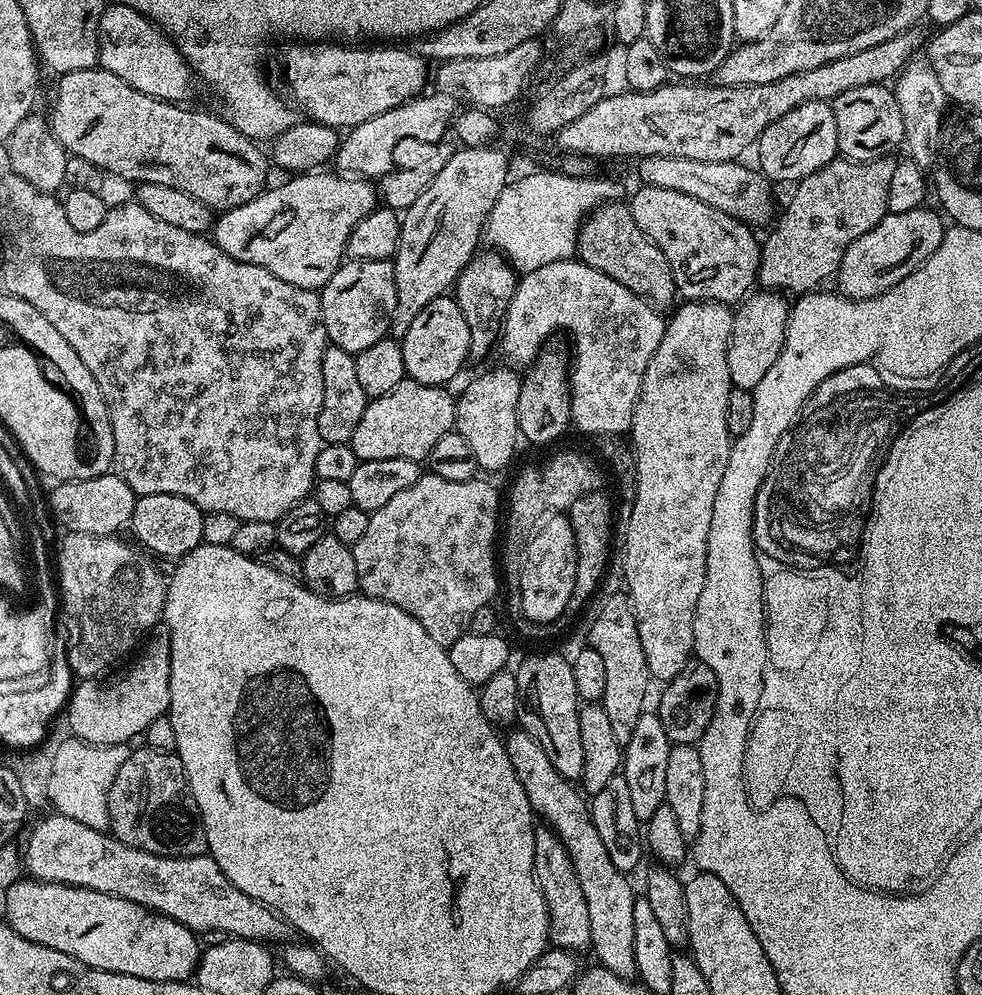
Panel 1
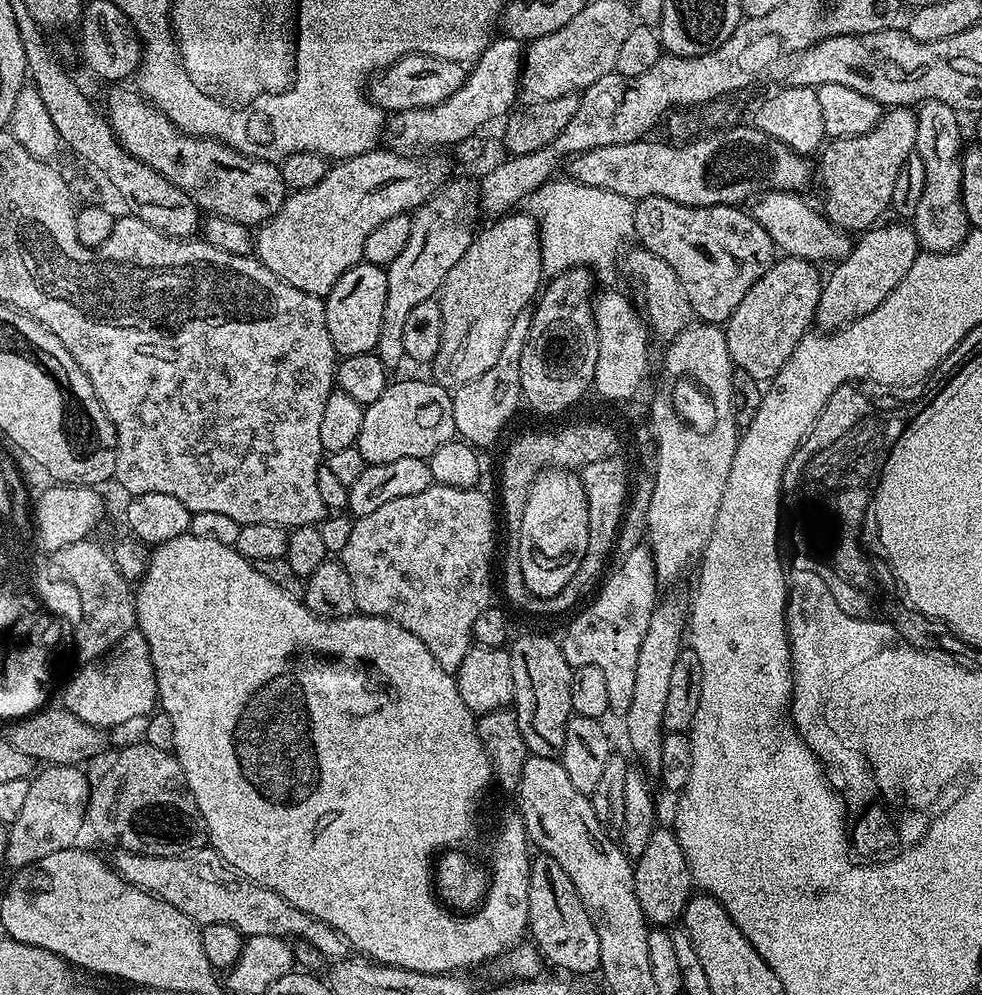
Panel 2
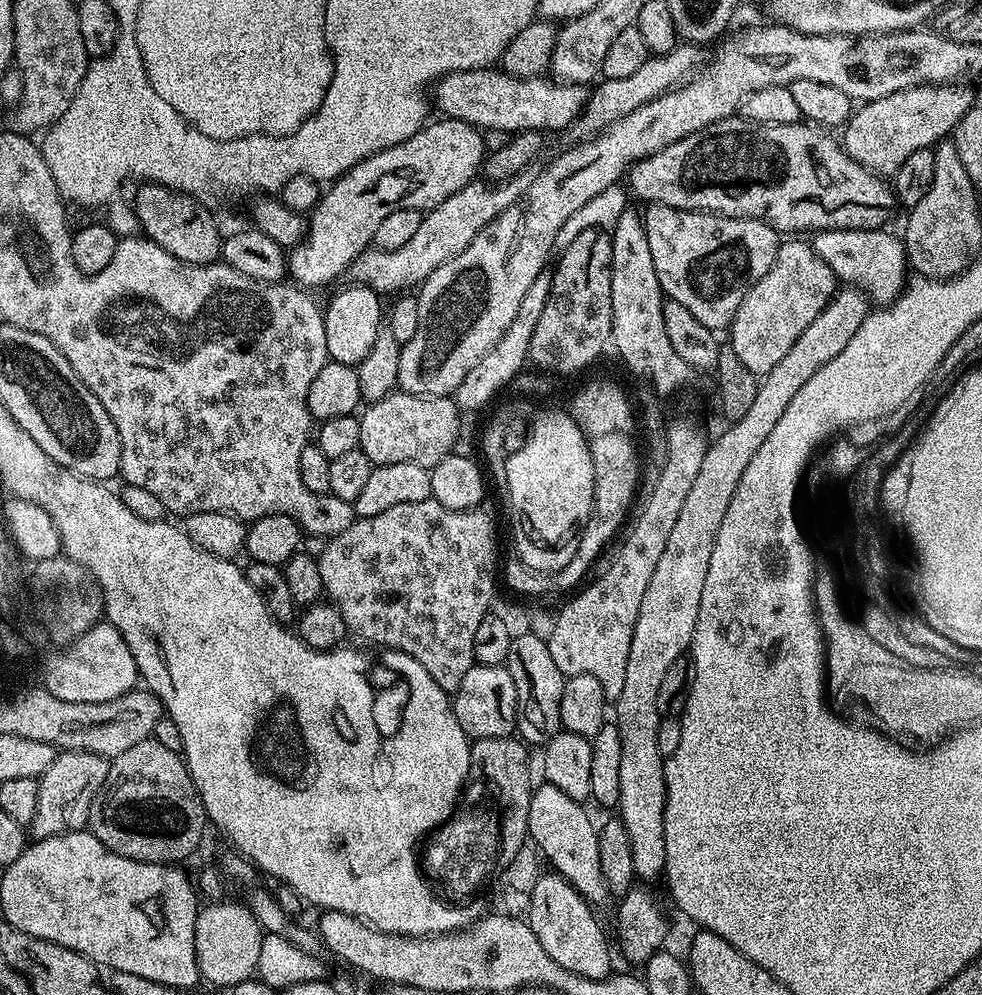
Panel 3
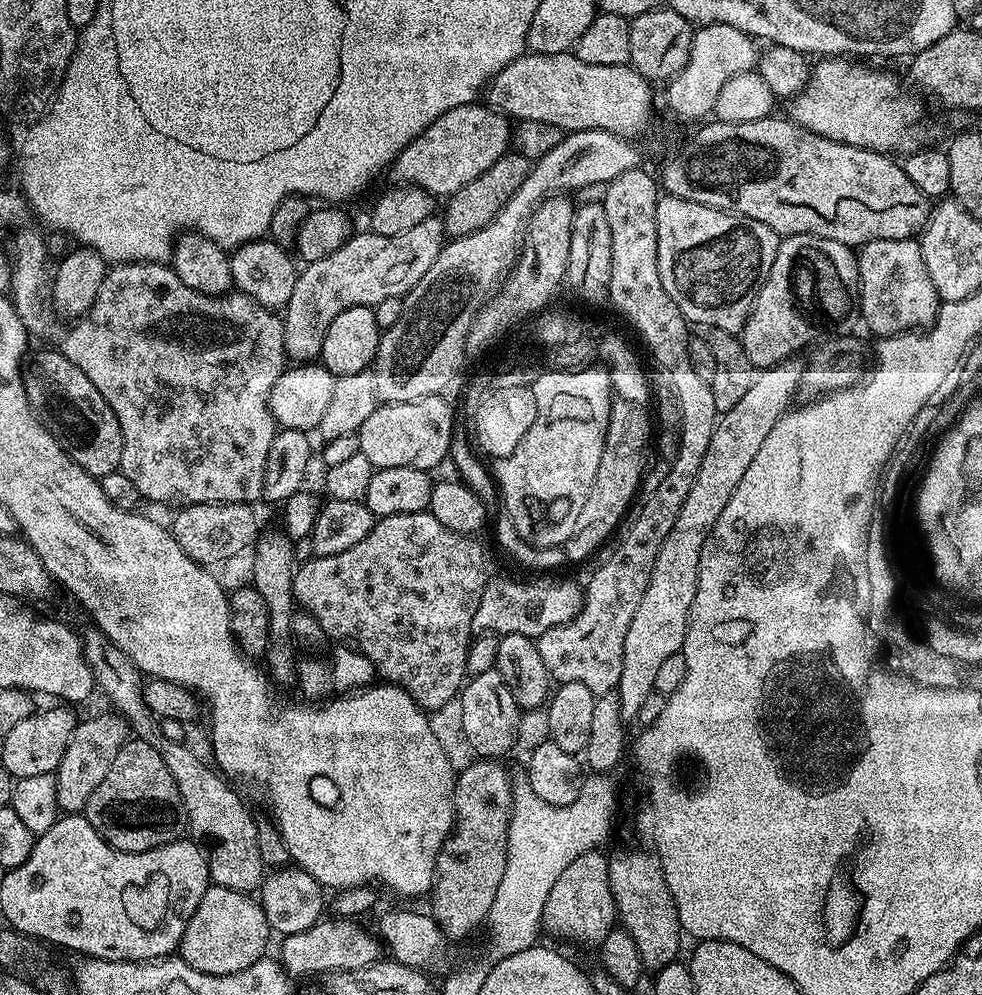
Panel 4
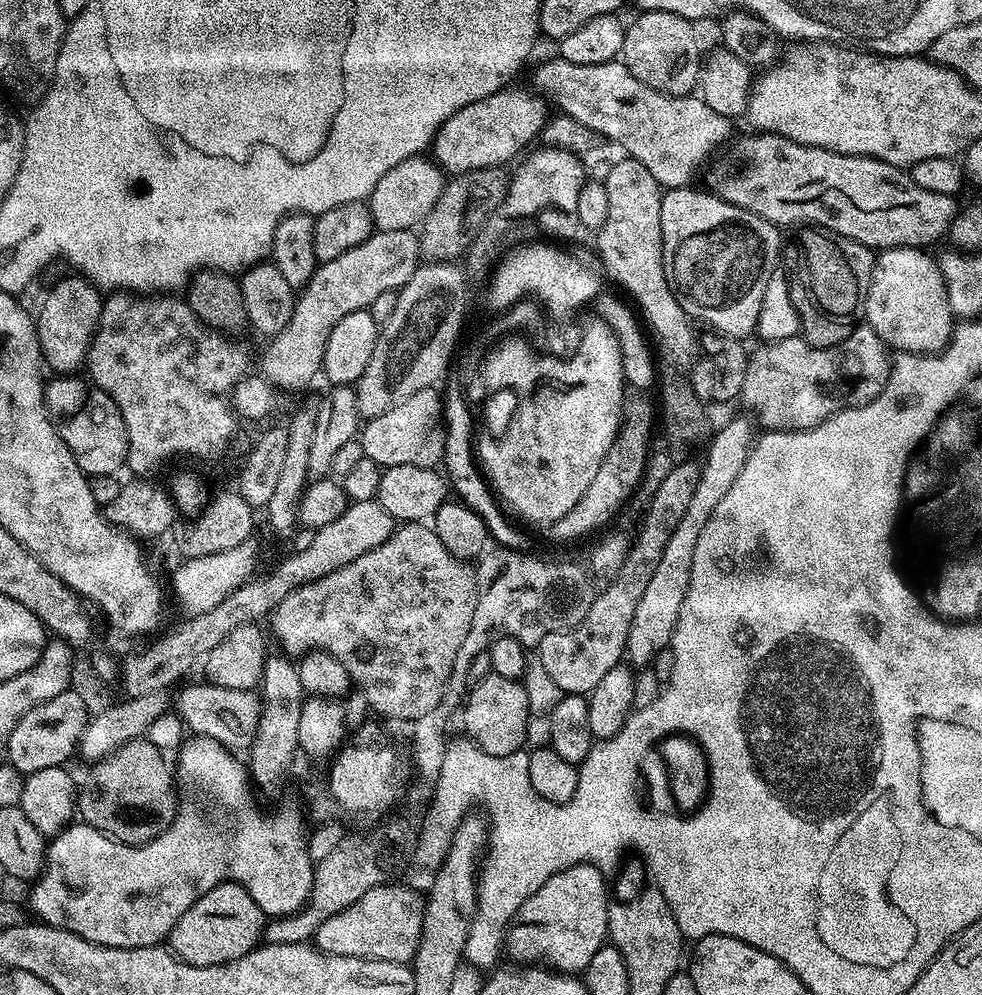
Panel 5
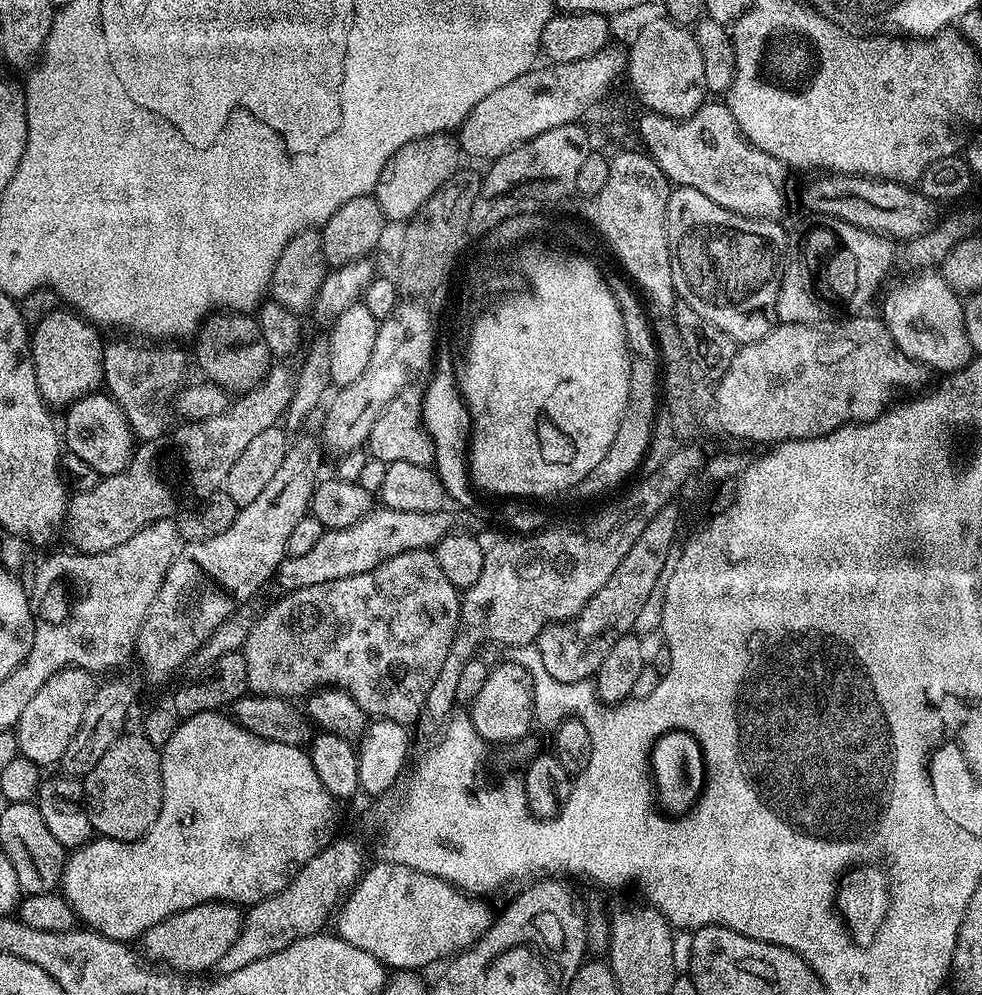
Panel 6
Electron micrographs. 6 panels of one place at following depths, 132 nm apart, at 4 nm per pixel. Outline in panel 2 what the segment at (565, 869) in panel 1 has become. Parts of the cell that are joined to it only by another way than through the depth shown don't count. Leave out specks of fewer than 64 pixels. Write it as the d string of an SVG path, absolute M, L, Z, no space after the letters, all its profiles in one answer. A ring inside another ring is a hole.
M543 854L537 857L532 860L530 874L529 933L534 936L533 941L541 955L560 967L557 969L571 975L591 975L599 969L601 962L594 924L566 870L554 858Z

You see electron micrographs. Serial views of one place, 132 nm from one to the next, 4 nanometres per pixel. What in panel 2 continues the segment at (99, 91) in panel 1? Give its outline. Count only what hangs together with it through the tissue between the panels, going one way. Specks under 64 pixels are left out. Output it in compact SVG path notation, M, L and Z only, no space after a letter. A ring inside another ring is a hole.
M139 91L112 92L108 96L106 117L113 134L134 158L158 170L178 186L205 213L249 226L259 226L282 210L286 189L275 163L255 160L220 140L190 136L175 128Z

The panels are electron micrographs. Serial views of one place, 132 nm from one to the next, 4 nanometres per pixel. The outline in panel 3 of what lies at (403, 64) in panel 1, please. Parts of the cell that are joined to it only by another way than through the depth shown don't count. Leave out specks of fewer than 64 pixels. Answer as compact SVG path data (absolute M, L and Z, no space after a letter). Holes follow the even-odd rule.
M496 66L452 72L435 81L435 88L435 107L437 104L447 119L461 120L481 130L506 130L513 134L521 130L571 129L588 100L588 92L579 84L565 84L544 76L520 78Z

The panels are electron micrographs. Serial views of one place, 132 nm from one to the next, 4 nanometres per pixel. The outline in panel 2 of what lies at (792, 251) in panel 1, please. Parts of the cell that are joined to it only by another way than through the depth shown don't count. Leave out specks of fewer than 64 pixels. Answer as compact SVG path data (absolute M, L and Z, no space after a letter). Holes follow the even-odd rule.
M892 106L881 115L874 130L870 130L865 136L852 136L849 140L829 139L819 153L820 184L824 187L825 200L822 212L827 220L849 234L860 234L873 227L881 219L879 216L891 209L894 181L898 179L898 170L902 170L902 162L906 162L906 158L910 158L910 154L916 151L917 138L915 111L908 106Z

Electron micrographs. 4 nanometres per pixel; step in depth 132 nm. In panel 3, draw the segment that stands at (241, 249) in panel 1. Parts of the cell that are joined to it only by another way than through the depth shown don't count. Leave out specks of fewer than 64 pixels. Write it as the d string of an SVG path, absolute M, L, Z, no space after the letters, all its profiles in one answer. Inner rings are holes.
M439 119L425 123L406 142L358 162L327 185L307 217L303 241L291 249L286 260L287 271L297 285L313 290L345 273L357 257L369 251L374 230L386 214L403 208L433 208L477 179L486 159L481 129L461 120Z

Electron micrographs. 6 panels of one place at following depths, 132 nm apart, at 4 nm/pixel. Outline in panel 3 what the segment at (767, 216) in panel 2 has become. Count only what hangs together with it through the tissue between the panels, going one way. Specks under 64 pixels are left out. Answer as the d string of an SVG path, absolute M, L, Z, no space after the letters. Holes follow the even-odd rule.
M826 230L817 232L810 240L812 249L820 255L822 262L834 270L837 281L841 285L860 289L869 301L876 306L887 306L898 299L904 291L906 281L910 276L908 255L904 252L904 242L899 235L891 236L888 230Z

